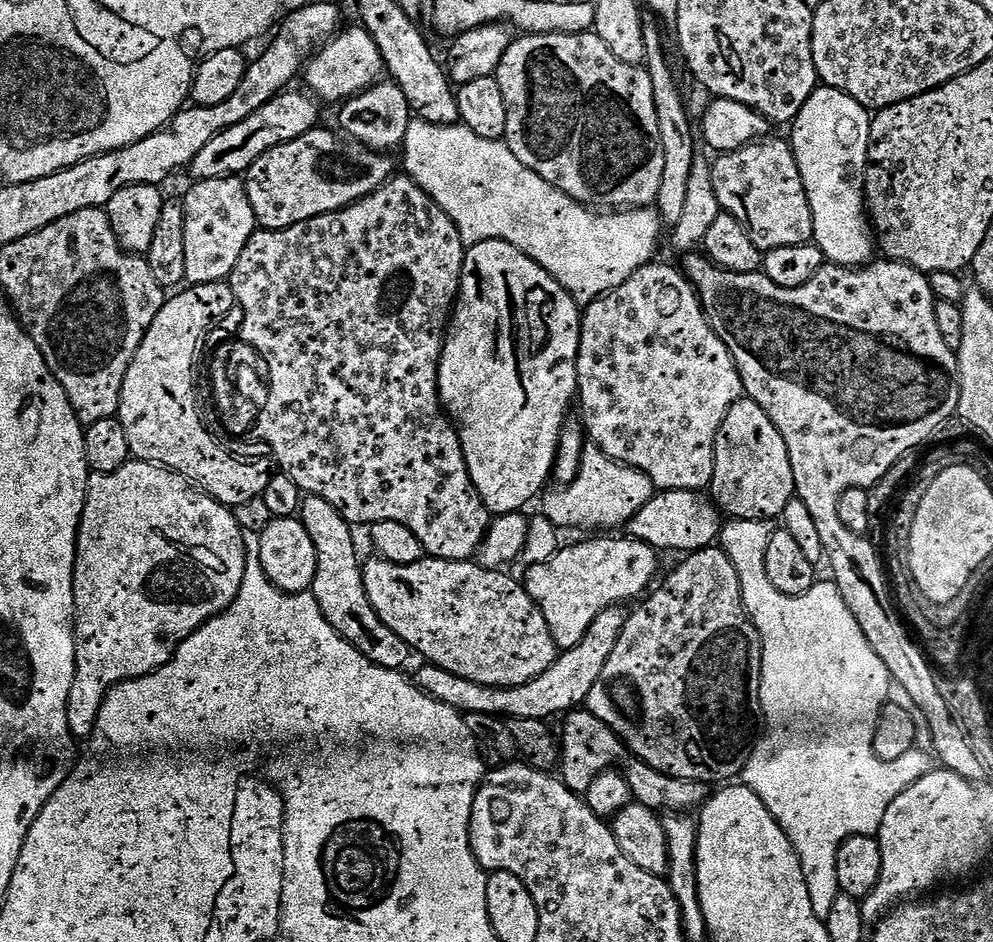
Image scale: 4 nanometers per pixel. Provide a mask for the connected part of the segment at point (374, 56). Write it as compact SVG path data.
M363 26L355 27L349 32L344 30L333 36L306 64L306 76L308 72L309 84L307 87L310 89L311 95L321 101L329 100L333 106L371 88L386 72L384 59L374 38Z

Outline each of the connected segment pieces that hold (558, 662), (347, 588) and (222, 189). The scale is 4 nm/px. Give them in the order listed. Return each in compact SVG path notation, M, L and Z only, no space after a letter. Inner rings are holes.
M620 606L604 610L594 622L590 622L590 630L586 630L578 646L563 649L550 666L550 670L538 674L538 678L534 678L529 684L519 684L513 688L491 688L485 684L470 682L466 678L458 678L458 674L450 674L450 670L442 670L429 663L425 663L424 668L417 670L414 683L430 698L450 706L461 714L473 712L513 720L545 722L551 721L551 716L563 717L579 709L587 701L590 690L594 690L594 682L603 678L606 662L629 617L629 613L624 611L625 609Z
M305 495L300 501L298 524L308 535L312 548L316 551L316 573L312 576L310 591L318 602L326 622L334 626L334 630L350 646L357 648L370 662L383 668L403 669L410 657L410 649L406 641L398 638L394 630L390 630L378 618L374 606L370 606L370 598L366 598L364 585L364 569L362 556L356 553L356 540L352 537L353 525L326 498Z
M239 175L202 180L182 196L186 214L186 281L189 285L227 281L246 242L258 231L254 206L250 206L248 191Z

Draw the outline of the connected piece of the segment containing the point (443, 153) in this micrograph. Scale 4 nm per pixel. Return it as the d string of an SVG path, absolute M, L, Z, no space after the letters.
M414 118L407 127L403 152L403 171L416 185L422 186L435 204L451 218L454 226L458 226L464 245L471 246L487 240L510 242L510 246L522 250L522 254L538 262L538 266L551 274L581 306L587 306L599 296L622 286L634 270L653 263L655 256L652 255L660 244L662 229L660 214L655 207L593 211L523 166L505 141L481 138L460 123L440 127Z

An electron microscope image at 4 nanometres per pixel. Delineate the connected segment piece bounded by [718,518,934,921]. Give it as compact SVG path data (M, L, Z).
M729 519L723 525L718 539L719 547L734 562L734 570L738 570L738 582L742 590L744 599L744 608L748 612L748 618L752 621L754 627L758 630L760 641L762 642L762 666L760 667L760 707L762 713L762 735L755 741L750 758L746 762L742 773L742 783L744 787L754 790L758 798L762 798L762 806L770 810L770 814L782 826L786 838L790 838L790 846L798 854L798 862L802 862L802 878L806 882L806 890L810 894L810 906L814 906L814 914L822 921L830 914L830 909L834 907L834 898L841 896L840 887L838 886L838 850L842 842L846 842L855 836L876 836L882 826L882 818L886 818L886 810L890 810L890 802L898 798L918 778L922 778L927 772L933 771L934 760L927 751L913 750L902 754L898 762L882 762L874 750L874 734L876 733L876 723L880 721L880 711L888 703L888 691L892 682L892 675L886 670L882 658L874 654L874 646L866 642L866 634L862 634L862 626L858 626L858 618L850 614L850 606L846 606L846 598L838 590L834 582L818 582L810 590L806 590L804 596L791 596L782 594L770 582L770 574L766 574L766 546L770 546L772 533L777 531L778 524L776 520L738 520Z

